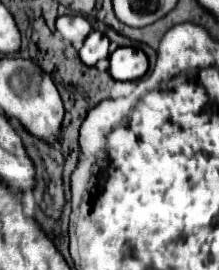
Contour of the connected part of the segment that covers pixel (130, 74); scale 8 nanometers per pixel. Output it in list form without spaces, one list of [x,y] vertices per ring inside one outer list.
[[[118,47],[110,53],[108,71],[116,81],[136,81],[148,71],[146,53],[136,47]]]

